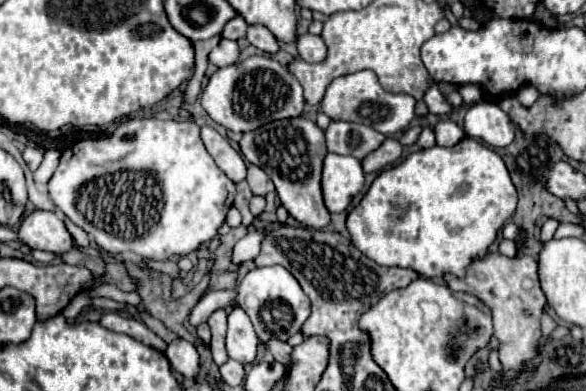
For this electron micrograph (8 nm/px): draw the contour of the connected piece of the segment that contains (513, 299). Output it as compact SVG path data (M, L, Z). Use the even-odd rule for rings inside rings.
M502 239L500 253L486 253L482 259L474 259L466 267L464 277L456 277L452 273L444 275L444 281L454 291L466 291L484 301L492 309L494 315L494 337L500 341L500 361L504 371L520 367L526 359L534 355L538 339L542 337L540 331L540 317L546 305L546 297L538 283L538 269L536 259L530 255L516 257L516 243ZM514 257L514 259L510 259Z

